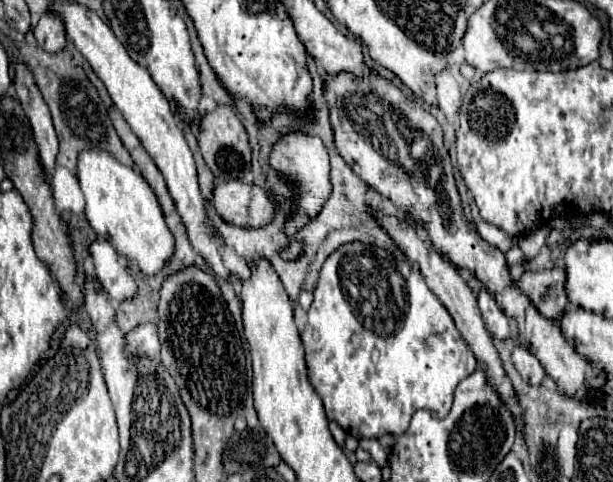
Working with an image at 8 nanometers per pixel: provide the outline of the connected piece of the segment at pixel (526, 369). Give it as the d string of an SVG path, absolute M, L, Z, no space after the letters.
M516 347L516 349L512 351L512 361L514 361L518 373L522 375L522 379L524 379L526 383L534 385L534 387L540 385L542 379L546 377L540 361L538 361L526 347Z

